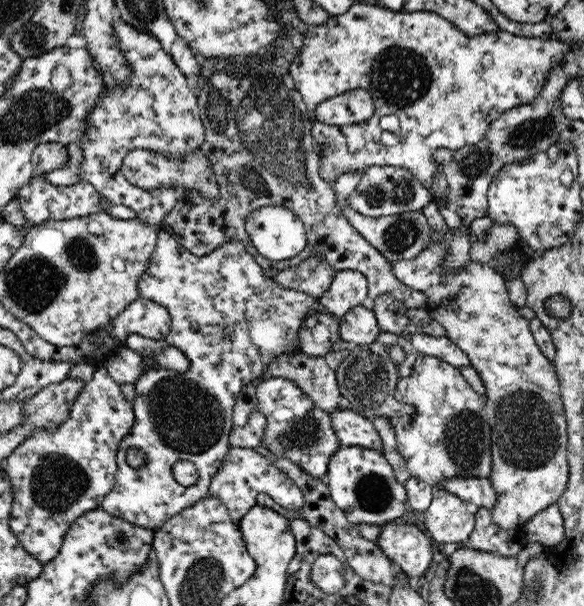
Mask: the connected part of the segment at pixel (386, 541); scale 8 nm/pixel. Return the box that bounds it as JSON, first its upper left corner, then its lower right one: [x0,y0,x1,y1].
[376,522,435,580]

